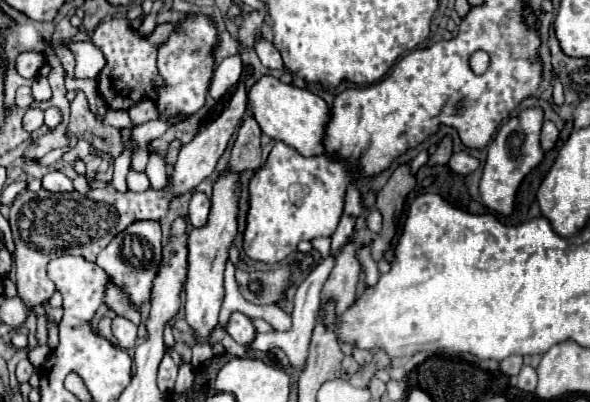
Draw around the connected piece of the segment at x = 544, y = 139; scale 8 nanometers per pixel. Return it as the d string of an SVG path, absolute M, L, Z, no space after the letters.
M545 121L543 129L541 129L541 149L549 151L555 145L557 137L559 137L559 131L557 131L555 123L553 121Z

